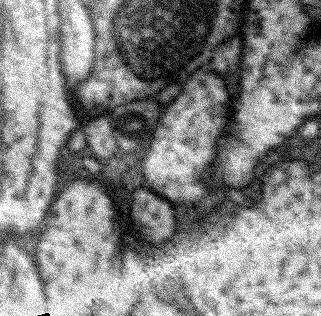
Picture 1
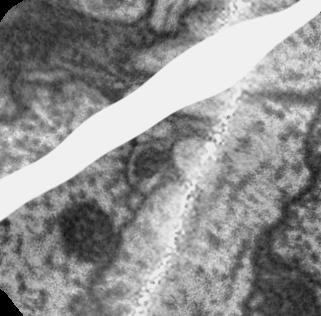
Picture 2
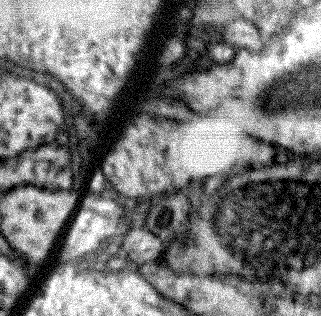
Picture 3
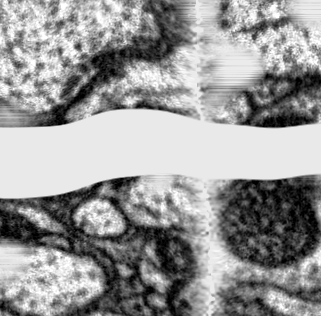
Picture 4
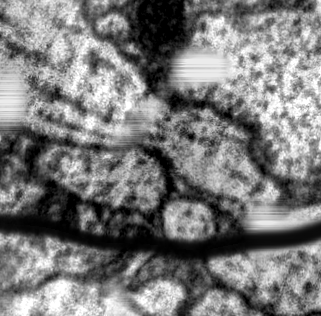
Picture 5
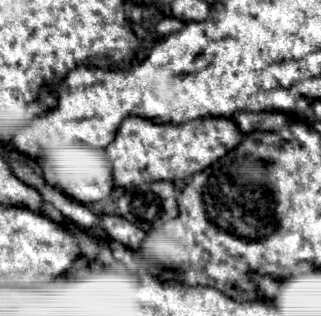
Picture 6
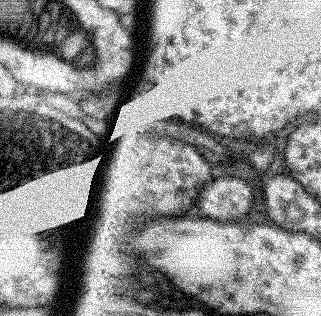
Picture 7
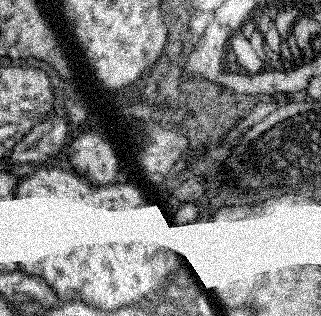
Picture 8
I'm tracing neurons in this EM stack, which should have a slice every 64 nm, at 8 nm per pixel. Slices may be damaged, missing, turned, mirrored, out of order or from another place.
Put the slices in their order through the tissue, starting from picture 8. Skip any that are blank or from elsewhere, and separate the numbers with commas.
8, 7, 3, 1, 4, 6, 5, 2

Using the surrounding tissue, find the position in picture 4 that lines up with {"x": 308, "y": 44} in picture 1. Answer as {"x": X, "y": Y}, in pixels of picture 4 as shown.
{"x": 284, "y": 11}

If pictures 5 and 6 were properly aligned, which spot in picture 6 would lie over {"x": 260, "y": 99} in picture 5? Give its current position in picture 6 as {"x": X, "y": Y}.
{"x": 34, "y": 50}

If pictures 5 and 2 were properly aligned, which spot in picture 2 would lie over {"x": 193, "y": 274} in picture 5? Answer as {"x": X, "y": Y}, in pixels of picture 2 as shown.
{"x": 130, "y": 36}

